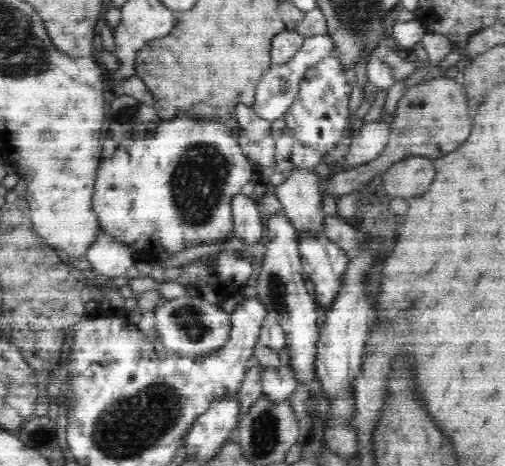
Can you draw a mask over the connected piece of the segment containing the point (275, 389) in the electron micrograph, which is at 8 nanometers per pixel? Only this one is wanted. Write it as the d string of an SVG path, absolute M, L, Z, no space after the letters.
M290 363L274 369L268 369L262 365L260 365L260 368L262 368L262 371L260 371L262 394L271 403L286 401L298 387L298 380L294 376L294 370L292 370Z

